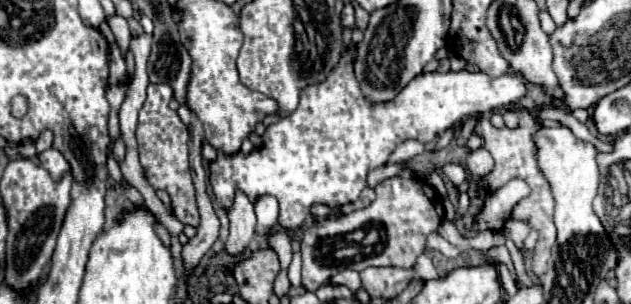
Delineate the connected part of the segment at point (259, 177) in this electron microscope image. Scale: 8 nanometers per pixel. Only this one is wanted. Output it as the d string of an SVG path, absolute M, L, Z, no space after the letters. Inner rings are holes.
M350 43L342 49L342 57L338 65L330 71L330 77L318 85L308 85L300 93L300 103L294 115L286 115L278 119L276 123L268 125L262 135L262 145L254 149L248 155L242 155L242 151L234 153L234 157L226 153L218 153L214 161L210 161L210 177L212 177L212 191L216 195L216 201L222 209L230 209L234 203L236 189L242 191L252 203L262 195L276 197L280 205L280 217L278 223L290 231L300 233L304 221L310 215L312 205L328 205L328 207L340 207L346 203L354 203L360 195L360 191L366 187L368 171L382 167L388 159L388 155L406 139L416 139L420 143L434 141L436 135L450 129L454 123L466 119L466 117L480 117L478 113L488 113L498 107L512 107L518 99L522 99L528 93L528 83L522 75L506 73L502 77L490 77L486 73L470 73L470 71L448 71L448 73L420 73L402 89L394 101L384 103L372 103L366 101L366 95L362 93L356 77L354 77L354 59L356 59L356 45Z

